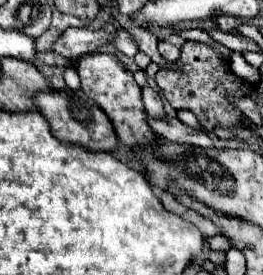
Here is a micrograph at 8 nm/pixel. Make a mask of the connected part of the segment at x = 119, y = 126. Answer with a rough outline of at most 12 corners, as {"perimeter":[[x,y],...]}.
{"perimeter":[[112,53],[74,63],[82,91],[134,147],[154,135],[132,71]]}

